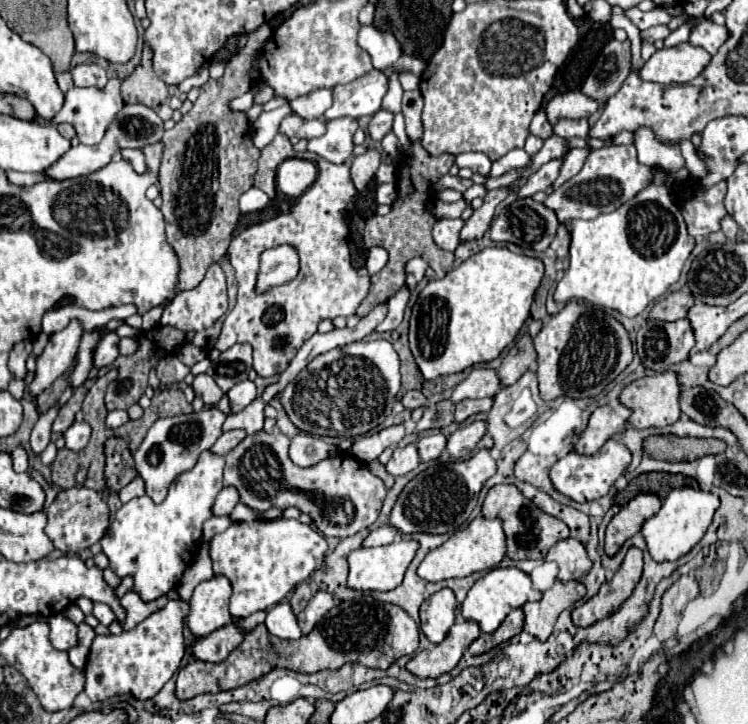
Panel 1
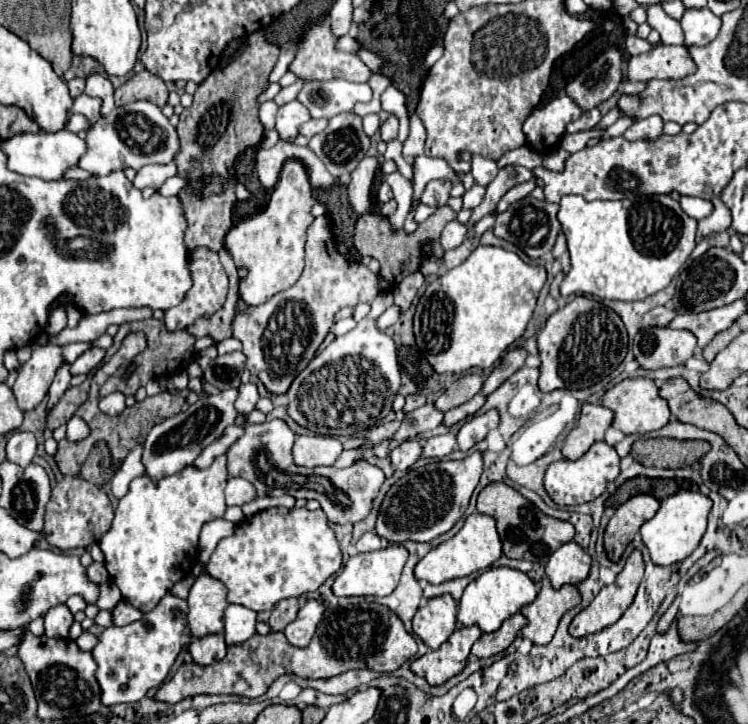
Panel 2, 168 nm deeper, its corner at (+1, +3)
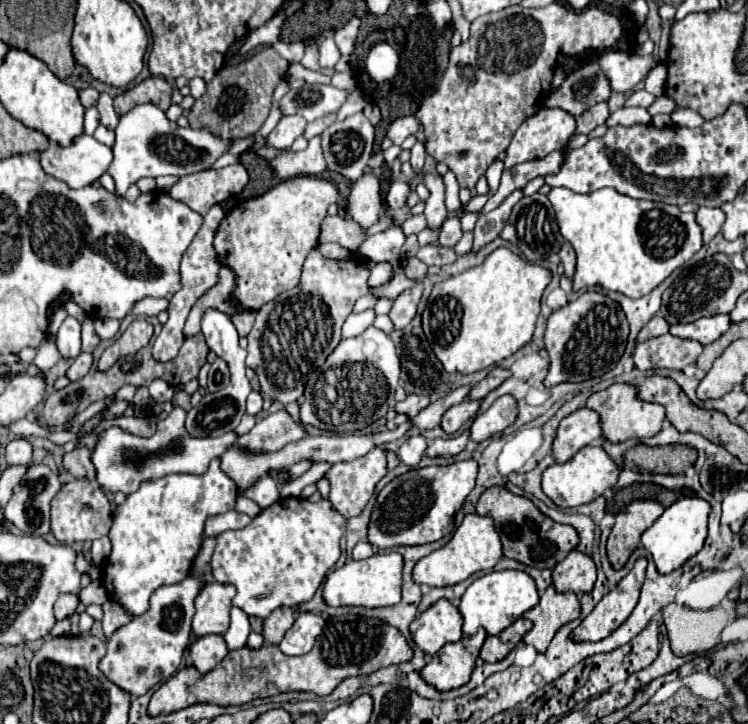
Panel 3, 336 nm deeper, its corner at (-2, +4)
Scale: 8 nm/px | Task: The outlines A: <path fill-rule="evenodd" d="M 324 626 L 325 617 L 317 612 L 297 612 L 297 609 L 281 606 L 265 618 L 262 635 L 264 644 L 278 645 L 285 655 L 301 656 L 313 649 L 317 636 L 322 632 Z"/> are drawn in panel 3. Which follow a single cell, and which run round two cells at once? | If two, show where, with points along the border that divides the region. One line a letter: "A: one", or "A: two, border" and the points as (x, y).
A: two, border (297, 612), (292, 624), (278, 644)

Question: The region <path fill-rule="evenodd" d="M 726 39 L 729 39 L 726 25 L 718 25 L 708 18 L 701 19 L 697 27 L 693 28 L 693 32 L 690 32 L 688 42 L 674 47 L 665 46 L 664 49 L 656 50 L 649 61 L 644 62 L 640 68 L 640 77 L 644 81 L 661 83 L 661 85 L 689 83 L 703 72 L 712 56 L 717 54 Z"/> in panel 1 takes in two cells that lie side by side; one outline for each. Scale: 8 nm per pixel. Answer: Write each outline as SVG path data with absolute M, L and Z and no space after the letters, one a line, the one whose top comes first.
M706 18L701 19L697 27L693 28L688 42L693 46L701 46L702 50L707 50L713 56L717 54L726 39L729 39L727 26L718 25Z
M689 42L674 47L665 46L644 62L640 77L661 85L689 83L703 72L711 58L707 50Z

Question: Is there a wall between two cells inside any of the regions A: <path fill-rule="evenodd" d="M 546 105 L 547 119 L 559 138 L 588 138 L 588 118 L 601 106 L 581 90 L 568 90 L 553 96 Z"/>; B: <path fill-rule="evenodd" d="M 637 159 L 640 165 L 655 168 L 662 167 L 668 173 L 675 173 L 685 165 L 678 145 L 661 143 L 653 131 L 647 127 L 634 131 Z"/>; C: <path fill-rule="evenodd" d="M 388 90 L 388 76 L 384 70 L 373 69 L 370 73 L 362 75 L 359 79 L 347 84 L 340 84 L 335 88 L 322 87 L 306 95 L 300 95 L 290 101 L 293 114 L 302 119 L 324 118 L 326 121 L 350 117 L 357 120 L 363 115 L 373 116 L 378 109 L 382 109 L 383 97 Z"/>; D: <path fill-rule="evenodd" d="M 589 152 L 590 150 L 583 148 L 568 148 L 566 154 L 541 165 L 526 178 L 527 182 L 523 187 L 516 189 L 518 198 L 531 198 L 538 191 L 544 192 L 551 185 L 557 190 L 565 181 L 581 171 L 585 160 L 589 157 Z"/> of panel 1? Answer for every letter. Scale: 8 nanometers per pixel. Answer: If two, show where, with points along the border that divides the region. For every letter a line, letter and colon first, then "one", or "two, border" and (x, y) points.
A: two, border (587, 118), (560, 117), (552, 124)
B: one
C: two, border (332, 88), (331, 102), (323, 114), (324, 117)
D: two, border (566, 154), (562, 158), (560, 171), (552, 184)

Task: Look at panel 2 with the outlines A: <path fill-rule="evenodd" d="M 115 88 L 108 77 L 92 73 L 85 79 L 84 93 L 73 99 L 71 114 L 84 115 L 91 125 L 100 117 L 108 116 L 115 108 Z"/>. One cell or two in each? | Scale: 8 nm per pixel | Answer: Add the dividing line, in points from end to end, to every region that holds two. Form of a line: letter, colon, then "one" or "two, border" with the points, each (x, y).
A: two, border (82, 93), (98, 97), (101, 100), (99, 109), (101, 116)

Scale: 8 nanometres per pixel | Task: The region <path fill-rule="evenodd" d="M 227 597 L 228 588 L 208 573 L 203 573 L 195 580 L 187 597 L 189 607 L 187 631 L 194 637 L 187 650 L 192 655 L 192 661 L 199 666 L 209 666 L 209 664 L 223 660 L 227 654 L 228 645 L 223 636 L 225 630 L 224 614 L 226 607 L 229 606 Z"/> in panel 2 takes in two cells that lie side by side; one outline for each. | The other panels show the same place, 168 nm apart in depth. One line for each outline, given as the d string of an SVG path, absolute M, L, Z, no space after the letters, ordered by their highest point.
M208 573L195 580L187 597L187 631L192 637L224 633L224 614L229 606L227 597L228 588Z
M210 634L202 638L195 637L187 648L192 655L192 661L199 666L209 666L223 660L227 654L228 645L223 634Z

